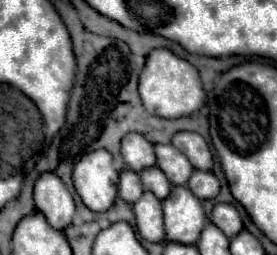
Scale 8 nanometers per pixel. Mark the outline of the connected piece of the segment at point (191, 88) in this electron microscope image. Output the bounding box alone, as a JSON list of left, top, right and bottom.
[138,49,206,119]

